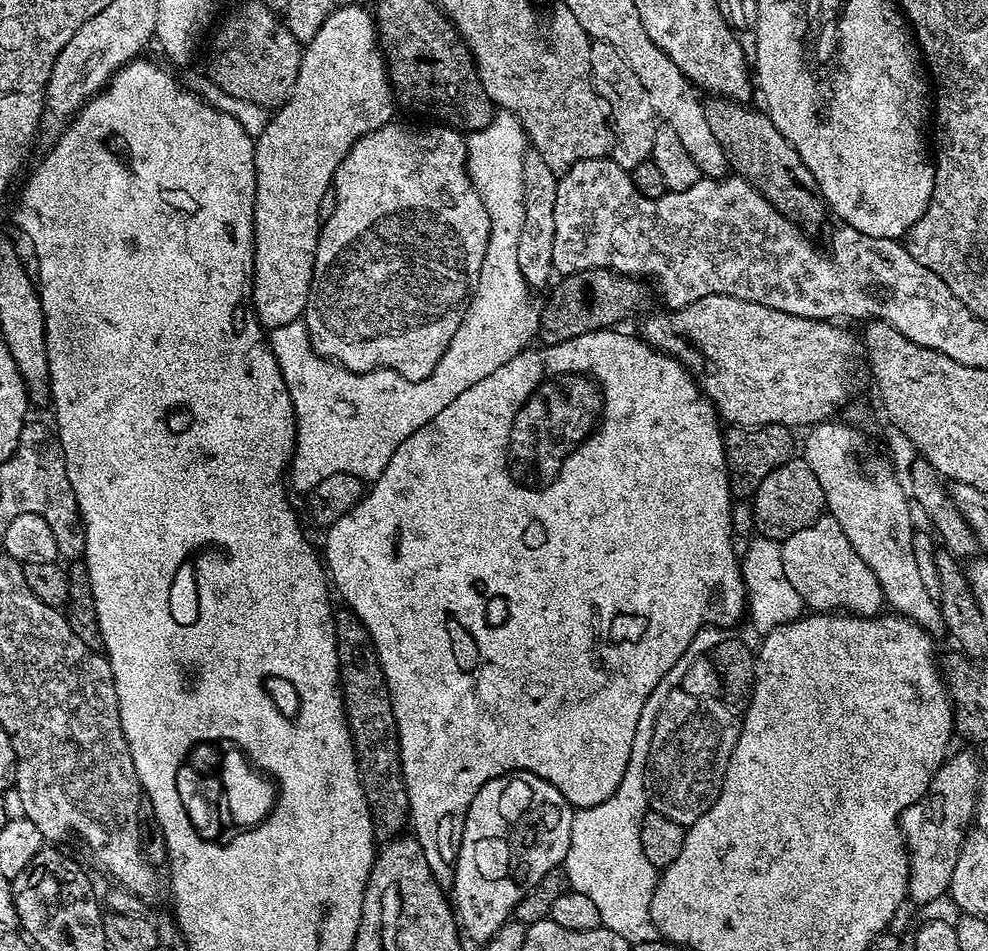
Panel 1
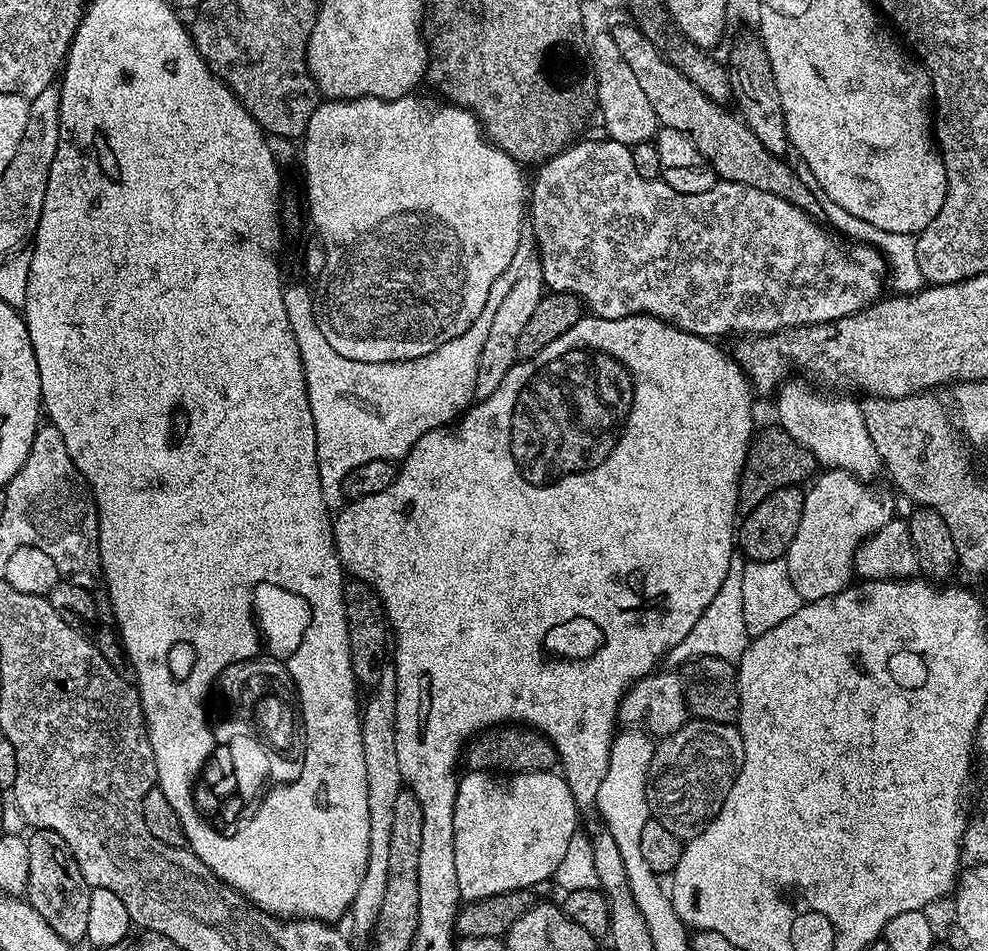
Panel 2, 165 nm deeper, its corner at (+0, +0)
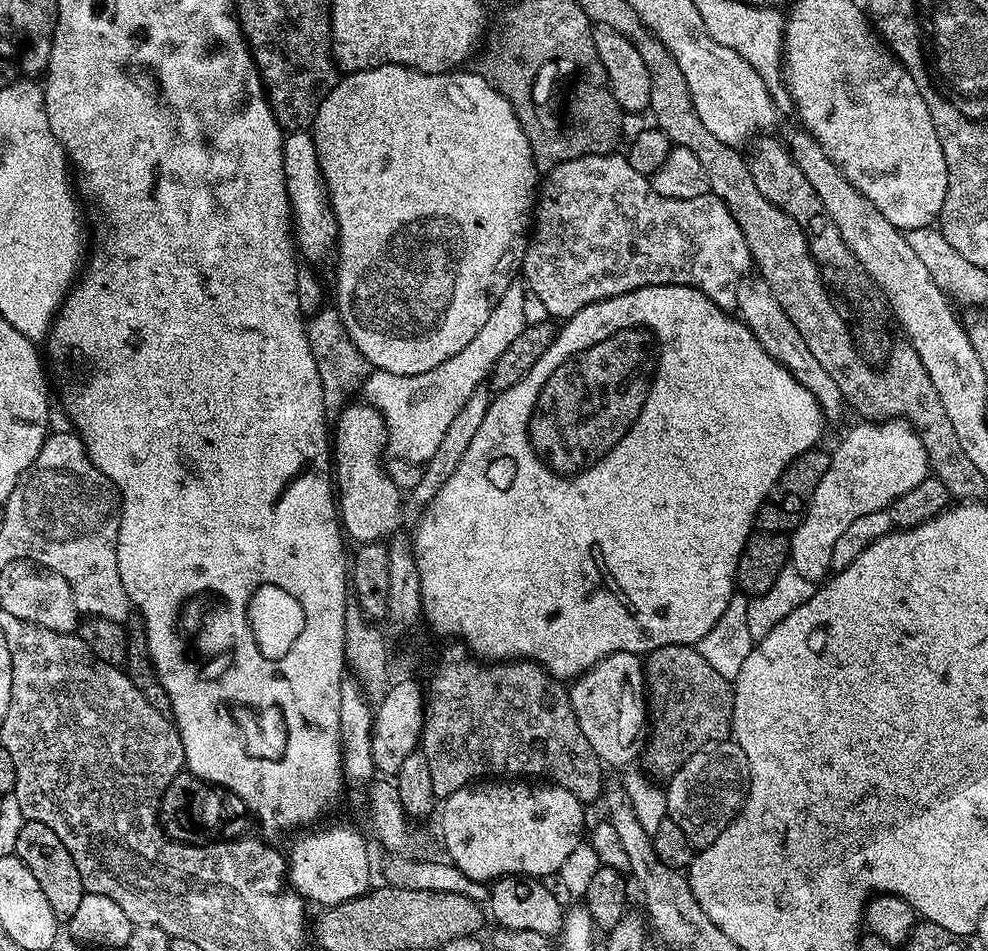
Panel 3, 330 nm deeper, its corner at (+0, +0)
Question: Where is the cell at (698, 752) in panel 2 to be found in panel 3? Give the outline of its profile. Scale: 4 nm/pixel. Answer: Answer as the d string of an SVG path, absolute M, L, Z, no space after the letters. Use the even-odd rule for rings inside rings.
M735 739L718 740L715 744L707 744L702 750L698 750L690 758L686 758L686 762L681 766L676 773L666 780L666 795L668 798L668 815L667 819L673 820L678 826L682 826L682 834L686 834L686 838L692 844L693 849L699 850L705 848L707 844L712 844L714 838L718 838L718 834L722 834L722 830L726 830L726 826L730 826L730 822L742 810L742 806L748 797L748 783L750 782L750 766L746 754L742 750L742 746L736 744Z

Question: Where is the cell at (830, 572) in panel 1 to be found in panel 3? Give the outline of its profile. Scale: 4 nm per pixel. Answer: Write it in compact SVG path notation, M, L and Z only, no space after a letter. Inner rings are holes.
M893 418L876 422L860 422L857 428L852 428L840 440L840 445L830 452L832 461L830 470L822 474L822 482L818 482L818 490L808 503L808 510L804 513L796 531L790 536L790 565L804 579L820 582L832 572L832 555L834 554L834 542L857 518L862 514L874 514L887 509L906 490L914 490L918 482L922 482L930 474L928 467L928 455L926 446L922 446L920 433L907 424L905 420Z

